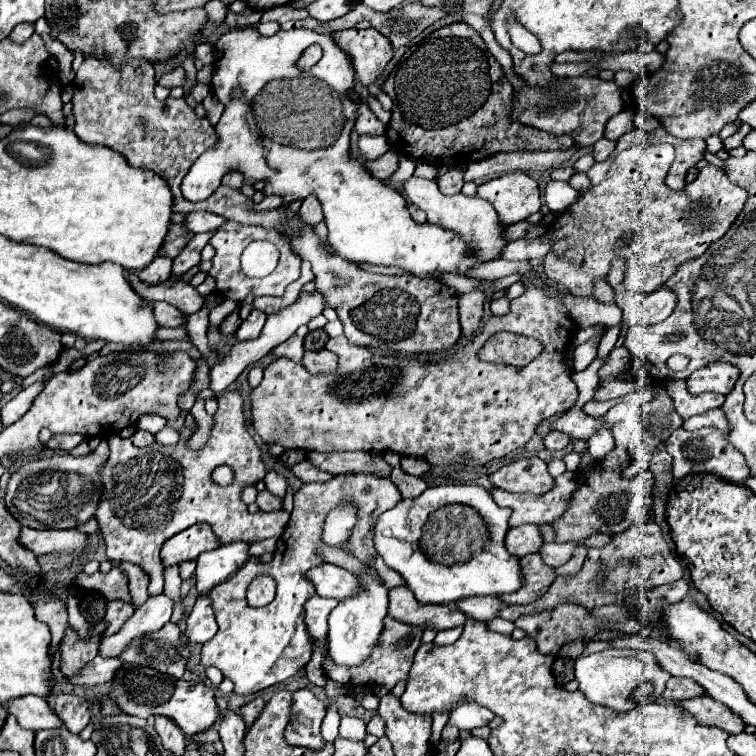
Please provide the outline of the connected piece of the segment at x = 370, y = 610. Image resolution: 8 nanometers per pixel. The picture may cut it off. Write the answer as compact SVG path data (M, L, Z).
M360 572L358 582L362 590L354 596L348 596L338 602L338 606L330 612L330 632L328 632L328 644L330 644L330 658L338 666L358 666L362 664L370 652L374 650L374 644L382 632L382 620L386 618L388 610L388 596L386 588L376 580L374 574Z

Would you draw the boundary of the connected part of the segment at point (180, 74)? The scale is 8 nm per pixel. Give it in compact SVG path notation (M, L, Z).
M176 66L174 70L162 74L162 76L158 78L158 84L160 84L160 86L166 86L166 88L184 86L184 70L182 70L182 66Z

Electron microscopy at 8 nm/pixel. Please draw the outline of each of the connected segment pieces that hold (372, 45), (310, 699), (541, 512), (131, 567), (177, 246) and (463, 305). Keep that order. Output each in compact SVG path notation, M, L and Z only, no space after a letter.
M374 28L340 30L334 32L332 36L338 42L338 46L352 56L356 78L364 86L372 84L384 72L386 64L394 56L394 48L390 46L390 40Z
M296 690L292 712L294 716L286 728L286 742L312 750L322 748L320 724L326 716L326 706L310 690Z
M564 472L554 480L554 486L542 496L512 494L500 488L490 488L488 492L492 494L498 506L512 508L512 516L508 520L510 526L520 526L520 524L552 524L566 512L574 488L576 488L574 474Z
M120 562L120 568L126 572L126 576L128 576L130 584L132 584L132 586L130 586L130 594L132 594L132 604L134 604L134 608L142 606L142 604L148 600L148 592L146 592L148 582L150 582L148 574L146 574L140 566L136 566L136 564L132 564L132 562Z
M174 224L168 228L168 234L162 242L162 248L158 250L158 256L168 256L168 258L176 258L178 252L186 246L186 242L192 238L192 232L186 232L186 228L182 228L182 224Z
M472 290L460 296L460 326L462 334L472 336L480 328L480 320L484 314L484 298L482 290Z

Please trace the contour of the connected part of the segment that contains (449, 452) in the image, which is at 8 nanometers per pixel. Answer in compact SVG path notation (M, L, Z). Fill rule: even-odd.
M522 278L522 282L528 286L526 294L522 294L520 298L514 298L512 304L510 304L510 312L506 316L490 316L490 320L482 326L482 330L462 348L458 350L456 354L450 356L450 360L440 360L436 364L428 364L428 362L420 362L416 358L404 358L404 356L380 356L380 354L372 354L368 348L364 346L356 346L356 344L350 344L346 340L346 336L336 336L336 338L330 338L326 342L326 348L332 350L336 356L338 356L338 368L334 372L326 372L326 374L310 374L306 372L306 368L302 368L298 362L290 362L288 358L276 358L272 360L266 368L264 368L264 380L260 382L258 388L254 388L250 392L250 402L252 402L252 426L256 430L256 434L264 440L264 442L280 442L286 438L286 434L290 436L292 444L290 446L296 446L296 448L304 448L304 450L318 450L318 452L342 452L342 450L362 450L362 452L396 452L400 456L418 456L418 458L424 458L432 468L434 466L452 466L456 462L460 464L466 464L466 466L484 466L486 462L490 462L492 458L502 458L506 454L510 454L512 450L516 448L522 448L534 434L536 426L554 416L554 414L562 414L562 412L568 412L576 398L578 398L578 388L576 384L572 382L572 378L566 374L564 370L564 360L566 360L566 344L572 344L572 336L576 336L576 322L570 318L570 312L564 308L564 304L556 298L550 298L546 296L542 290L538 290L534 284L530 284L528 278ZM500 330L508 330L508 332L516 332L516 334L522 334L522 336L532 336L536 340L540 340L544 344L544 352L538 360L530 362L526 368L510 368L510 366L504 366L504 364L488 364L488 362L480 362L478 360L478 350L482 348L482 344L496 332Z

